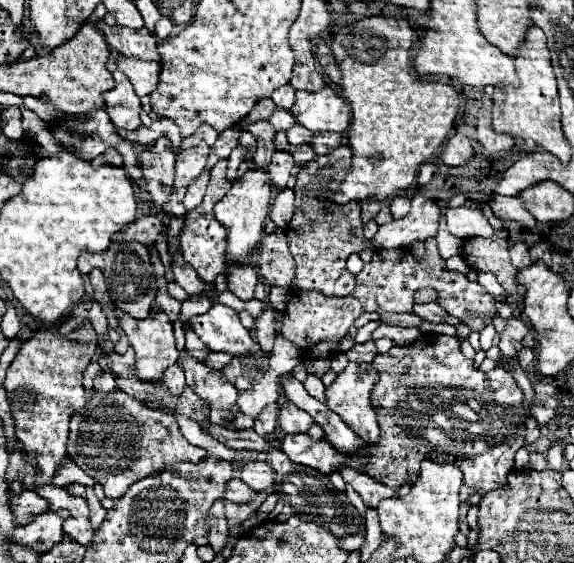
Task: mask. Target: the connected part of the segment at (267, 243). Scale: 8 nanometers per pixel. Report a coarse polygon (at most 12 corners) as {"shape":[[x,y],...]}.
{"shape":[[283,229],[261,239],[257,263],[269,285],[291,285],[295,265]]}

